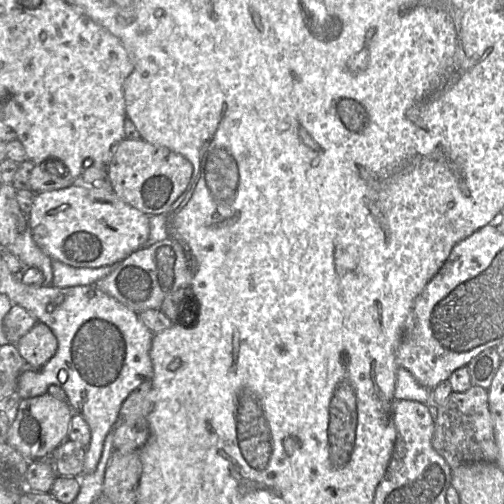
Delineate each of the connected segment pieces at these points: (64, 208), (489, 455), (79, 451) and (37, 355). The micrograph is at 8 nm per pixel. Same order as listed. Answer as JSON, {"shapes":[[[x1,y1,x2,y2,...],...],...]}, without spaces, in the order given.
{"shapes":[[[80,181,66,188,35,193,28,224,36,244,52,260,84,268,123,261,144,247,150,234,148,215,122,201,114,191,91,188]],[[471,386,465,392,453,391,446,403,438,407,432,446,451,469,471,462,495,463,499,450,489,408,488,390,480,386]],[[66,439,49,456,58,476,79,477,83,473,86,448]],[[37,321,16,345,26,367,41,368,55,355,58,340,48,325]]]}

